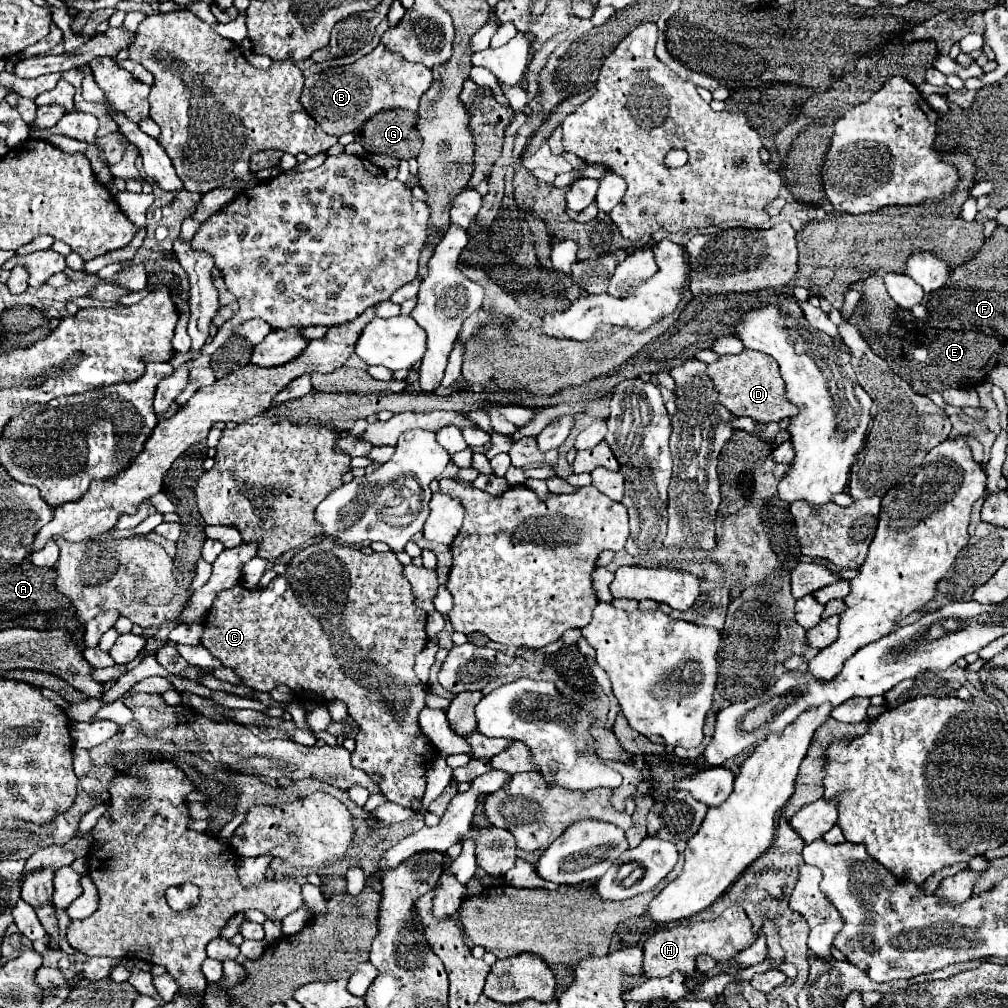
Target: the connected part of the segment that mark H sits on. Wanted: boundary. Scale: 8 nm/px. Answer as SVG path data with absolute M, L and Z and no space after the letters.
M739 905L725 909L723 915L719 915L713 921L693 923L693 925L681 923L681 925L663 927L663 929L655 931L653 935L649 935L649 939L643 943L645 975L647 977L669 977L673 971L681 971L685 975L685 979L691 979L697 971L699 955L709 955L717 963L723 963L723 961L735 957L739 951L749 947L749 935L755 935L753 923L749 921L743 907L739 907Z

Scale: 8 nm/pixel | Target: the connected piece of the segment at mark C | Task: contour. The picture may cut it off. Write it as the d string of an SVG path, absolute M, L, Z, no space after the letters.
M323 539L315 545L309 545L305 549L301 549L287 565L287 571L279 577L275 577L267 587L261 589L245 589L241 583L219 591L213 607L205 619L205 629L201 635L201 645L207 647L211 651L211 655L215 655L225 667L231 667L243 681L245 685L253 687L255 691L263 691L269 693L273 689L273 685L277 683L285 683L293 689L295 695L299 695L297 699L301 701L333 701L339 699L343 703L347 703L347 711L349 717L359 725L359 741L355 751L351 753L351 763L357 769L363 769L367 773L379 773L383 777L381 781L381 791L383 795L393 801L399 803L403 807L411 807L411 799L415 797L423 797L425 793L425 767L433 757L433 747L431 741L423 735L423 731L419 729L417 723L417 715L419 711L425 707L425 687L421 685L421 681L417 679L417 675L413 673L413 663L415 663L415 655L425 647L427 643L427 635L425 635L425 619L427 615L415 607L415 597L411 593L411 585L407 581L407 577L403 577L403 565L397 559L395 553L371 553L371 555L363 555L363 551L349 547L349 545L341 545L333 539Z

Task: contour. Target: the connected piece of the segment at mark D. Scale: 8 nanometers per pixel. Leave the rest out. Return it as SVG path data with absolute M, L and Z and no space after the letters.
M743 349L739 355L723 355L719 361L707 365L707 375L717 391L717 403L729 409L735 417L751 417L755 423L771 423L799 413L799 409L785 397L777 361L765 353Z

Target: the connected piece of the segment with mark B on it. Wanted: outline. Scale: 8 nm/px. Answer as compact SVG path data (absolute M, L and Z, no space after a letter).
M379 43L371 53L363 55L355 63L311 73L305 79L301 103L327 135L341 137L345 133L353 133L363 121L371 119L383 109L401 107L417 111L419 99L429 89L431 79L431 69L421 63L411 63Z

